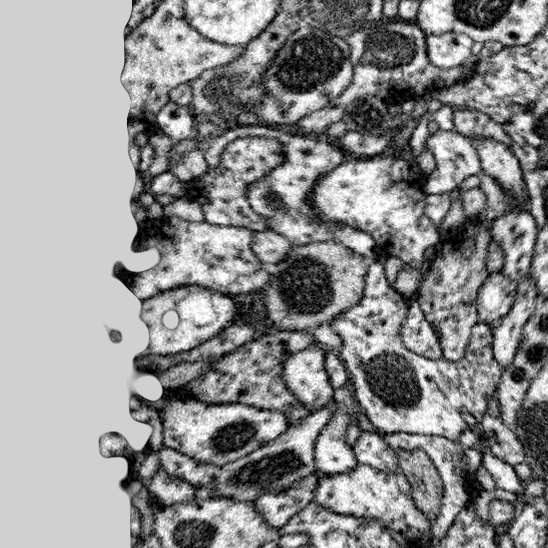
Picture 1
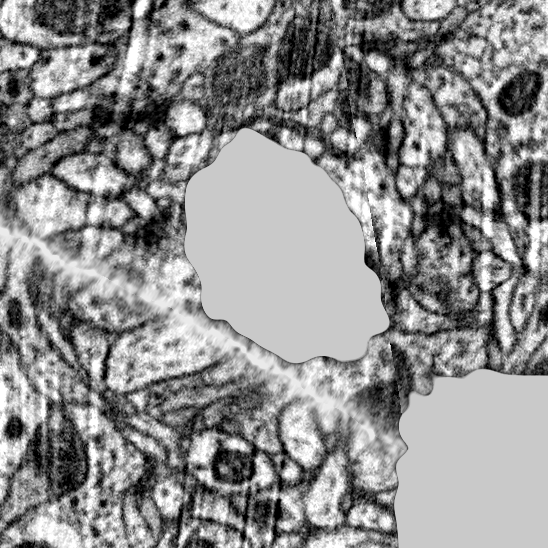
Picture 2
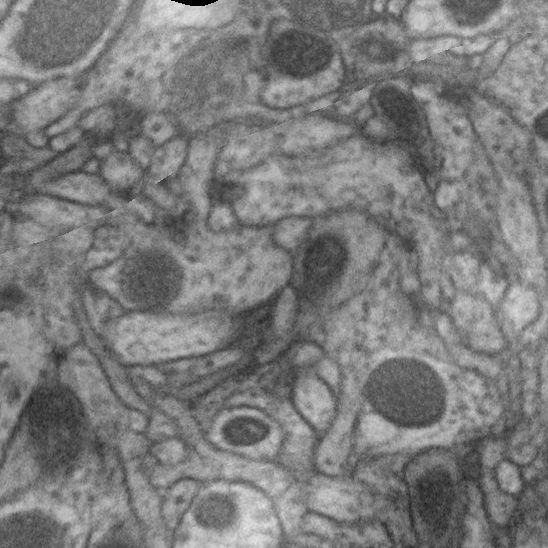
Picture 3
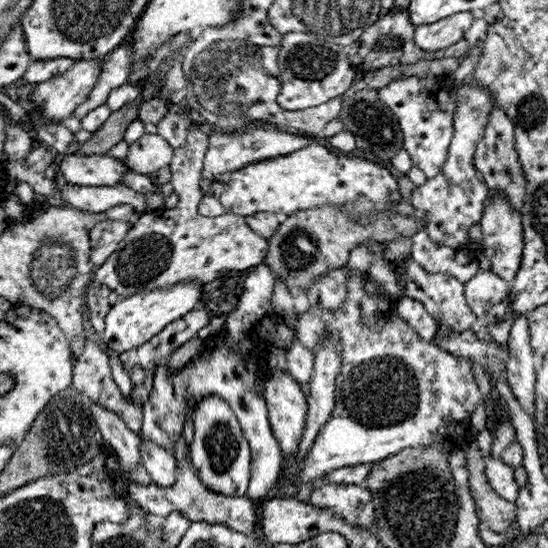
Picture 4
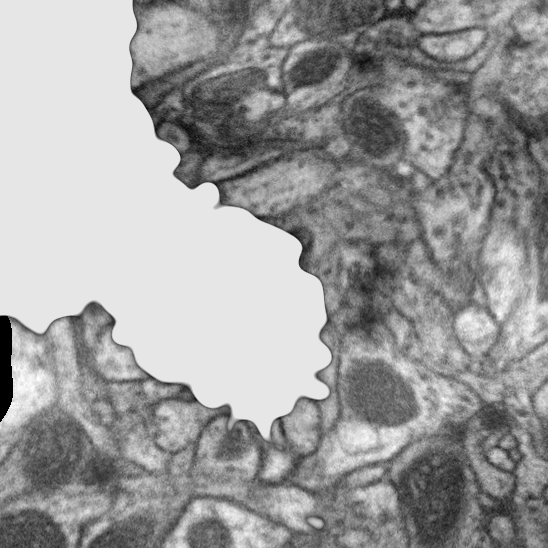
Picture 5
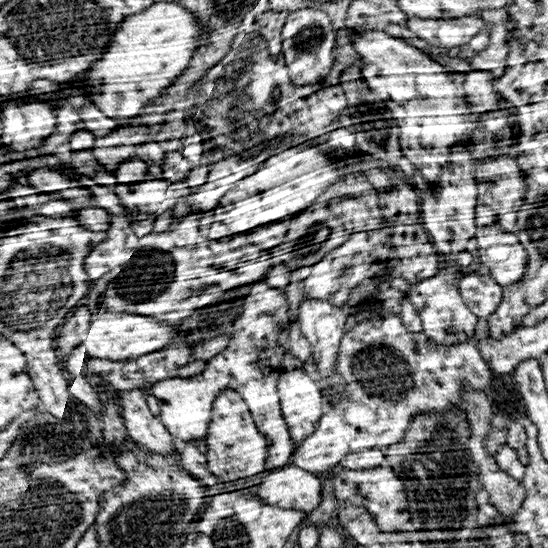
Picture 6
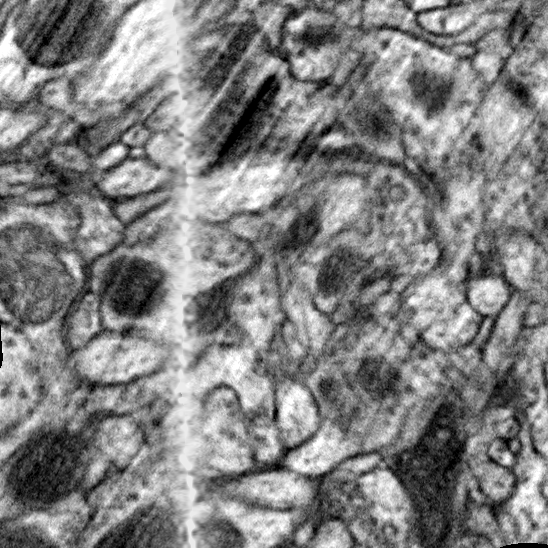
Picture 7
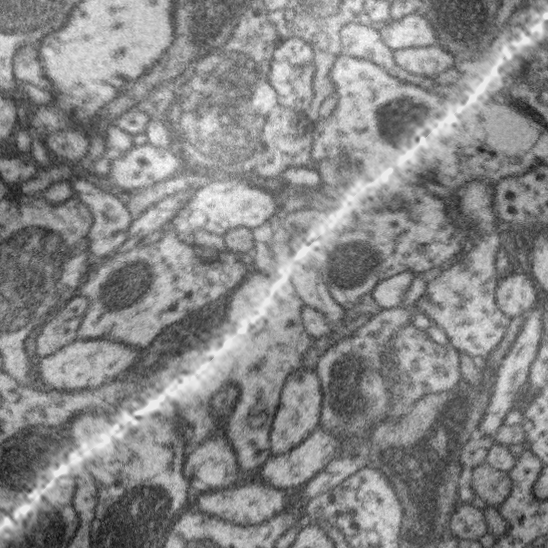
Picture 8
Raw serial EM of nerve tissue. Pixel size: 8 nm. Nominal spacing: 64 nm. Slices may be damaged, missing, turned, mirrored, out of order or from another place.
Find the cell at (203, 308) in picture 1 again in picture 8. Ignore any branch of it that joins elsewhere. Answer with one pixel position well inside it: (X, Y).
(88, 364)

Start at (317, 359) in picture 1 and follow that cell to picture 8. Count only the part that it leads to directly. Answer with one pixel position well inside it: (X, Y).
(297, 415)

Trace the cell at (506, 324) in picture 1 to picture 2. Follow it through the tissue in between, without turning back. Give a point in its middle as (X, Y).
(522, 307)

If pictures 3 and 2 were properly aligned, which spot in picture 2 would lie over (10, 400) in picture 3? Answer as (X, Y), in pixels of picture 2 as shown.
(14, 442)

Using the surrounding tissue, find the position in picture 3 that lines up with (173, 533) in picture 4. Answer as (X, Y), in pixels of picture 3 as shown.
(180, 499)

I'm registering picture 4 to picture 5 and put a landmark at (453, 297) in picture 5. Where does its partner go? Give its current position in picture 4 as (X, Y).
(461, 271)

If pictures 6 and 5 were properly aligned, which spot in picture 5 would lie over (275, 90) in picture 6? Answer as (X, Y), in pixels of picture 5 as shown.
(269, 114)

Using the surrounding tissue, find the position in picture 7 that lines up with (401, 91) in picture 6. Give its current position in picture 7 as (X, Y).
(410, 86)

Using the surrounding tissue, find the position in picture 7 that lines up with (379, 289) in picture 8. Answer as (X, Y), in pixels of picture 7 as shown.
(360, 295)

